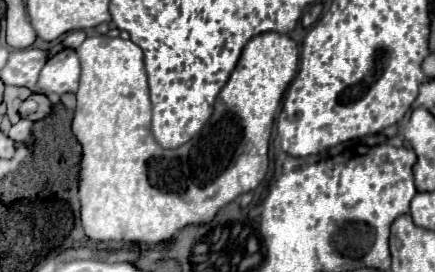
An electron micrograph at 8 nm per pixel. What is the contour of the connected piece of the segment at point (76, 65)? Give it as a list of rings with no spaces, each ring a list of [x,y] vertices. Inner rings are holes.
[[[62,49],[46,61],[38,77],[38,89],[46,93],[76,93],[80,81],[80,61],[74,49]]]

